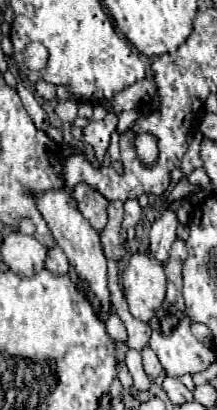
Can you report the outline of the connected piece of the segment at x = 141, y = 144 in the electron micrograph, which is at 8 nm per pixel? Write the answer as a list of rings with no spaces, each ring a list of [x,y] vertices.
[[[139,132],[133,136],[133,146],[137,152],[137,158],[143,166],[153,168],[157,164],[157,156],[159,156],[159,148],[157,148],[157,136],[155,134],[147,134],[147,132]]]

